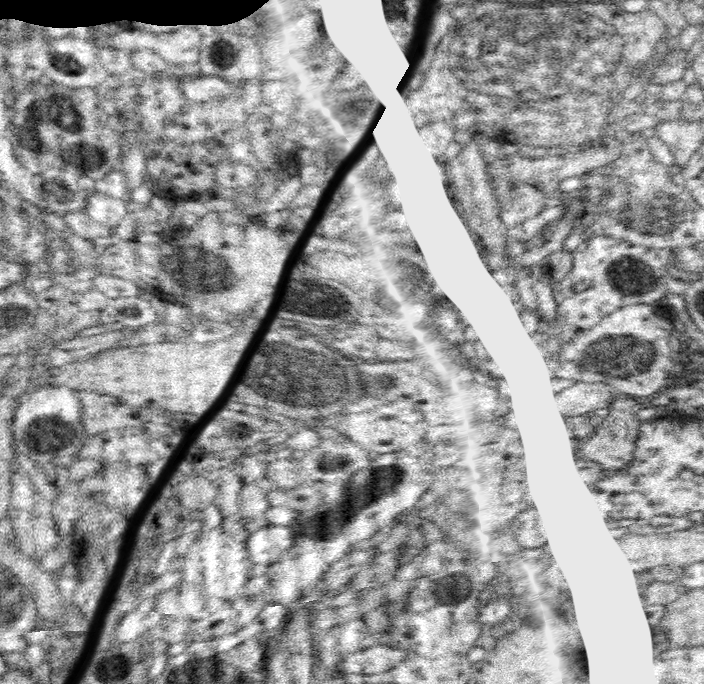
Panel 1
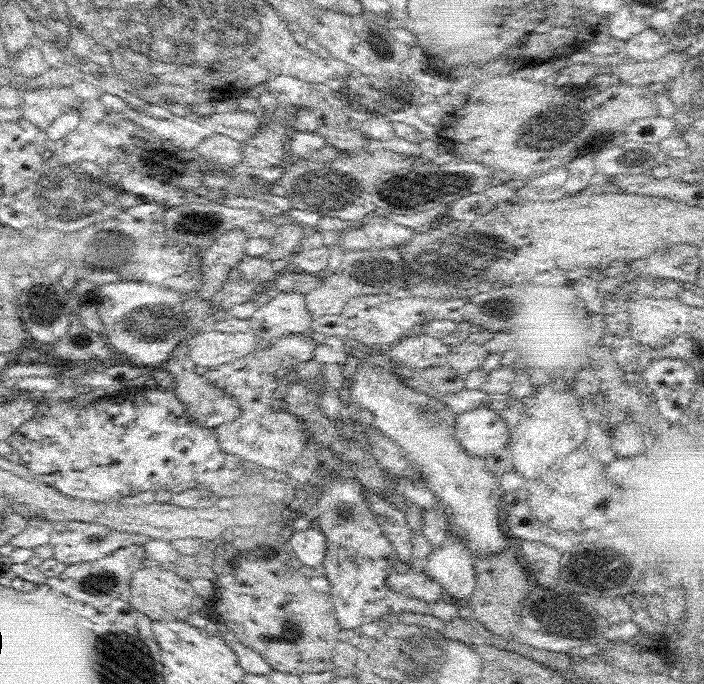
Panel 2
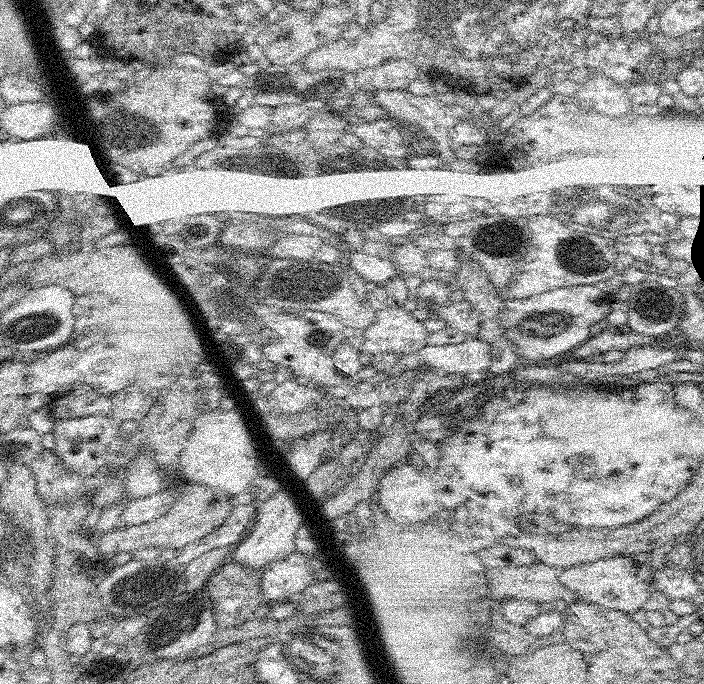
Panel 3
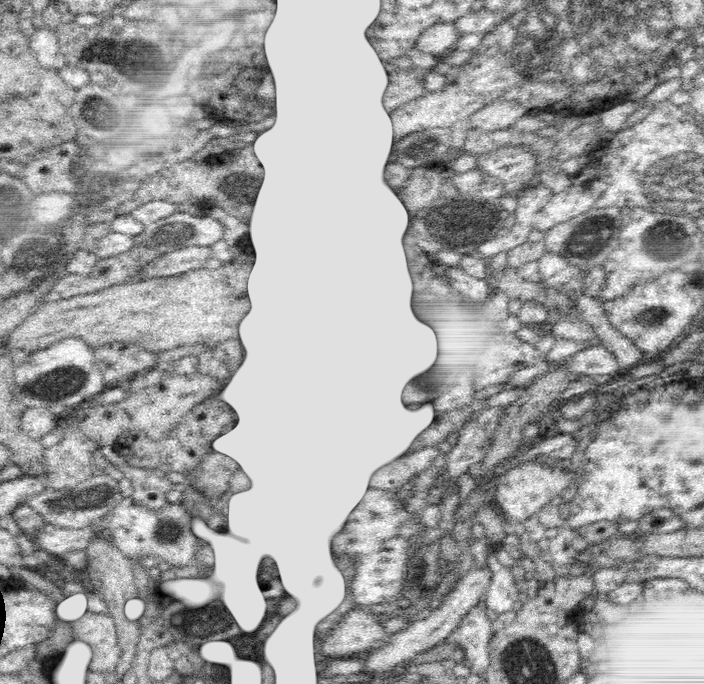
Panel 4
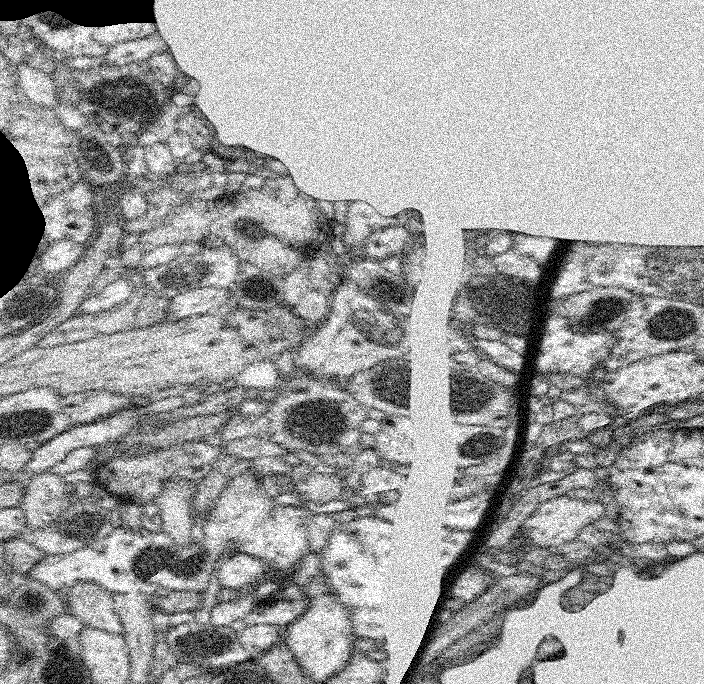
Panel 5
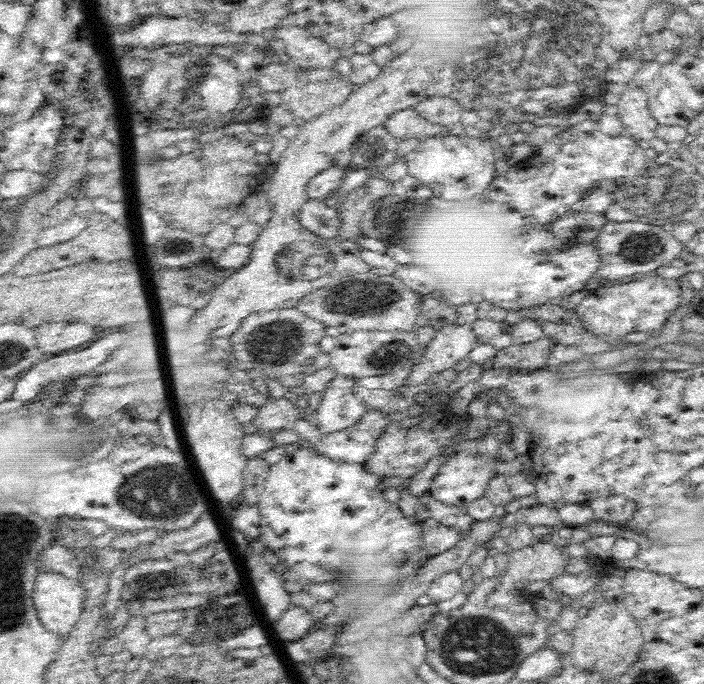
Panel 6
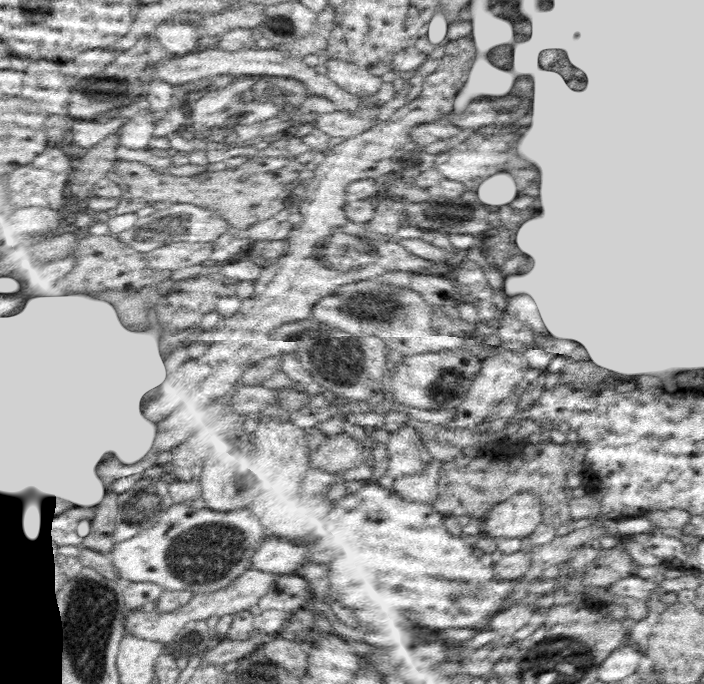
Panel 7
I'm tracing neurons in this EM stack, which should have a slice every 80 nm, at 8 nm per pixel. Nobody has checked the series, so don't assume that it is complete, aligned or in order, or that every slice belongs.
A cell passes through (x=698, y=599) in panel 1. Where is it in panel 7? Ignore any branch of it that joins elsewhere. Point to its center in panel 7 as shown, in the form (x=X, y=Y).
(x=683, y=645)

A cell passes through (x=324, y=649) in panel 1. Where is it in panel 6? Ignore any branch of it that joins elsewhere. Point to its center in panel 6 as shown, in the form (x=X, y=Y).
(x=297, y=622)

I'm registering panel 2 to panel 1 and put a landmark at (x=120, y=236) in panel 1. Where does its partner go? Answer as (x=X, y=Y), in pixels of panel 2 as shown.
(x=634, y=80)

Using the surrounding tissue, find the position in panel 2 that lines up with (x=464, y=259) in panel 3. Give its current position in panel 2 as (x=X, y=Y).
(x=232, y=245)

